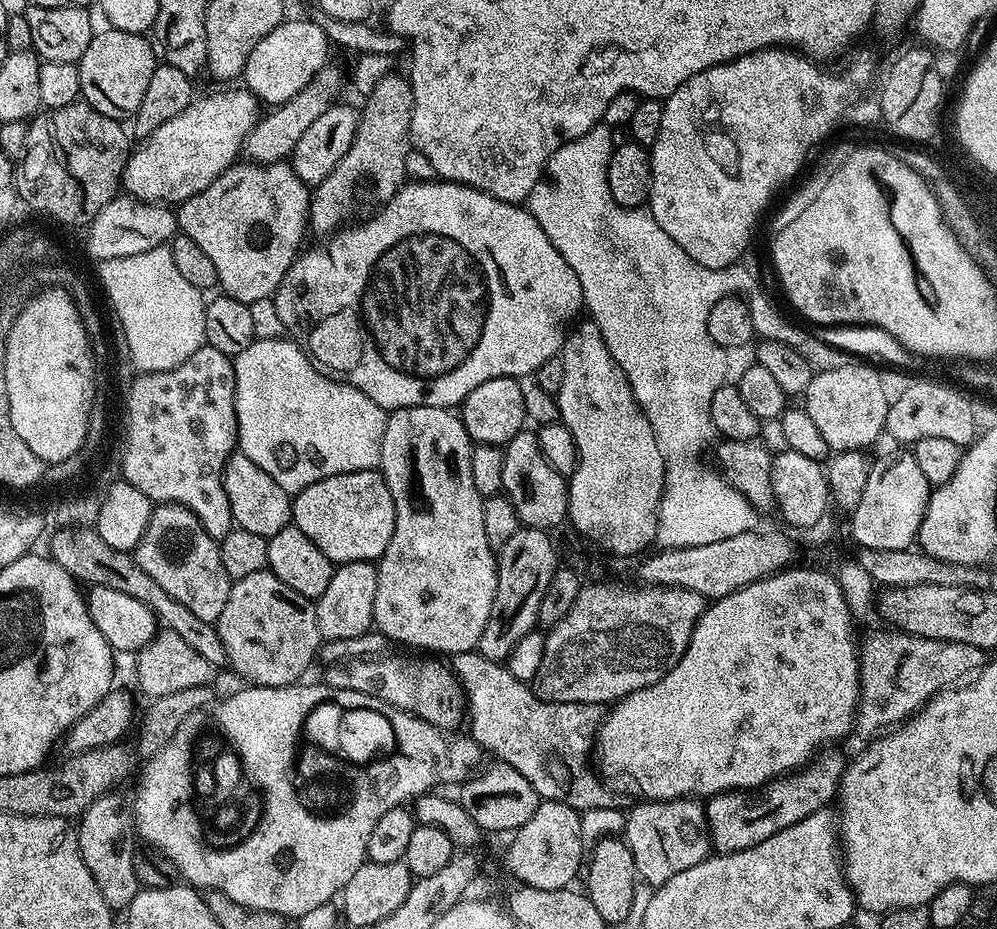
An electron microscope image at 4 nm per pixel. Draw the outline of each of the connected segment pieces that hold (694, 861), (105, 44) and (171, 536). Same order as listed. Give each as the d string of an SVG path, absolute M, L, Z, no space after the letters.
M696 798L636 804L628 812L622 839L634 854L637 877L653 889L661 888L674 874L698 866L710 855L710 837L704 819L705 805Z
M111 26L105 29L105 32L97 31L93 35L90 46L86 46L86 54L82 54L78 61L80 95L83 103L98 110L98 114L124 122L127 116L128 119L135 117L138 106L142 106L146 85L150 82L150 74L154 74L158 56L152 53L153 45L148 45L143 35L130 34Z
M156 504L134 555L138 566L142 566L170 598L182 602L182 606L203 620L214 622L220 617L233 581L226 574L226 566L222 566L217 540L206 534L202 522L189 508L181 504Z

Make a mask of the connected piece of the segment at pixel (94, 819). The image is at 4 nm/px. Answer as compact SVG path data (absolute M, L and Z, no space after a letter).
M114 794L98 797L79 817L76 837L78 850L82 854L82 862L86 862L86 870L98 882L98 890L106 898L106 902L114 910L126 910L130 902L134 902L142 885L138 882L138 874L134 874L134 858L138 851L138 837L134 831L134 820L124 800Z

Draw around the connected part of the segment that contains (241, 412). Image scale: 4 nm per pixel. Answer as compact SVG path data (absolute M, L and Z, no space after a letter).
M268 336L265 340L257 338L234 358L239 451L258 462L258 466L290 494L306 490L306 486L334 474L379 469L382 438L388 421L385 409L379 408L354 386L324 376L295 340L283 339L276 336Z

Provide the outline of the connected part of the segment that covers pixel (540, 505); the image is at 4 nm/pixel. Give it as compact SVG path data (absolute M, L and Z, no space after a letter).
M535 431L514 434L503 449L502 492L514 506L521 525L545 530L553 530L560 523L563 525L568 515L568 482L558 470L554 470L554 466L550 466L550 462L546 462Z

